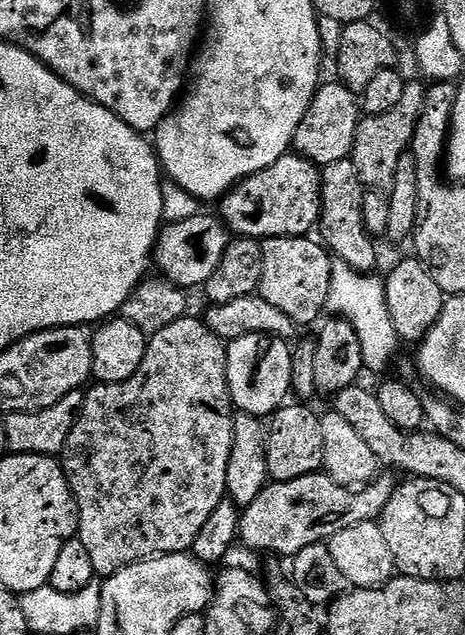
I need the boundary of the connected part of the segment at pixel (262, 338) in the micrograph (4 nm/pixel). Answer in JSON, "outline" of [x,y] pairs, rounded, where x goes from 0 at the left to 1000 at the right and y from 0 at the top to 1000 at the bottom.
{"outline":[[[570,524],[527,528],[490,542],[488,595],[497,636],[512,649],[574,660],[619,630],[630,584],[628,554],[628,545],[615,535],[585,534]]]}

